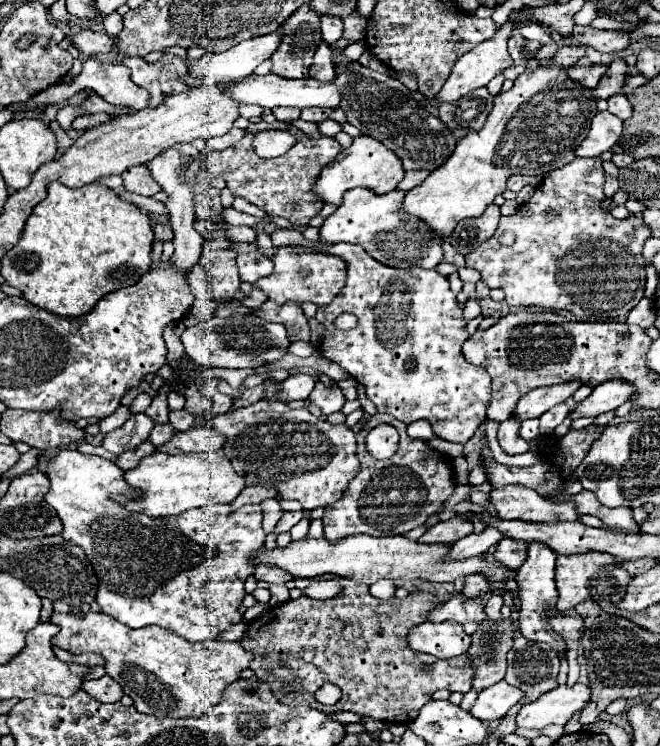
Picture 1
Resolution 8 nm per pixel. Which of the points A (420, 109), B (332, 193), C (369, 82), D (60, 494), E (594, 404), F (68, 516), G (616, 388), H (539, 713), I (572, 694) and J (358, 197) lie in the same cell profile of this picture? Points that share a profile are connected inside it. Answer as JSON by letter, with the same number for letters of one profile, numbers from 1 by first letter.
{"A":1,"B":2,"C":1,"D":3,"E":4,"F":3,"G":4,"H":5,"I":5,"J":6}

